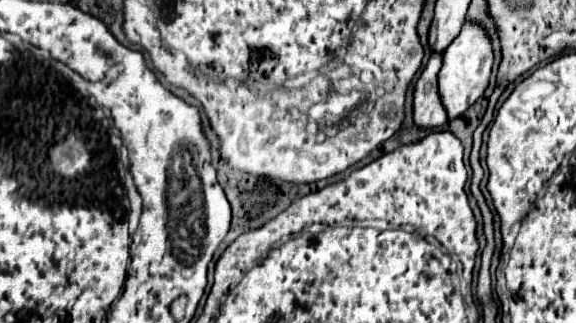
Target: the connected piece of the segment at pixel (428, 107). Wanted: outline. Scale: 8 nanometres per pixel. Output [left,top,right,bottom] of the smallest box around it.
[412,54,446,130]

